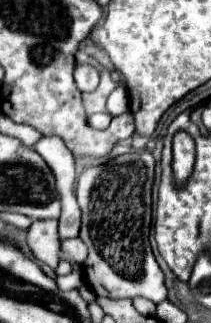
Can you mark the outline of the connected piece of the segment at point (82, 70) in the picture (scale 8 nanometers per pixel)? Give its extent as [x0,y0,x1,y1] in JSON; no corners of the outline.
[74,63,100,91]

